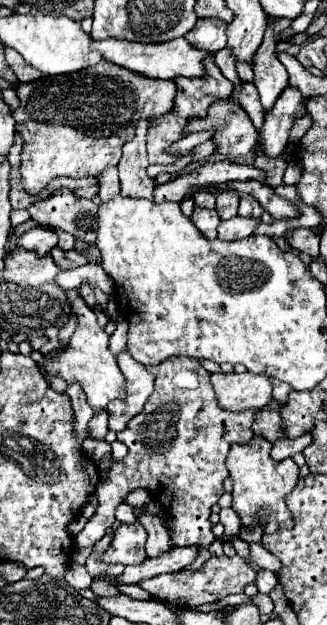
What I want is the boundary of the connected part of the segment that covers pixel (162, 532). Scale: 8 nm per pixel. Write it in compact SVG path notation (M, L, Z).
M146 514L146 516L140 516L138 518L144 528L148 530L148 540L146 540L146 554L150 558L154 556L160 556L162 552L168 552L172 548L172 542L168 538L168 530L166 526L162 524L162 520L154 514Z

